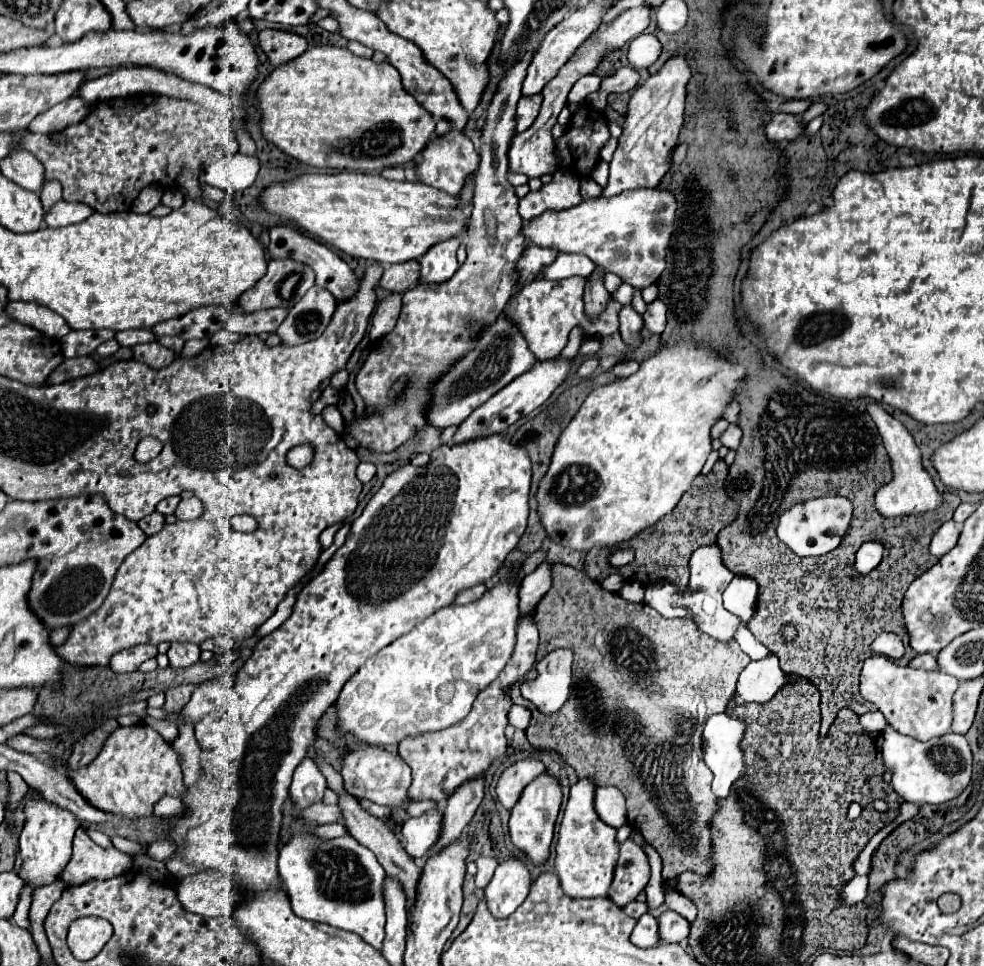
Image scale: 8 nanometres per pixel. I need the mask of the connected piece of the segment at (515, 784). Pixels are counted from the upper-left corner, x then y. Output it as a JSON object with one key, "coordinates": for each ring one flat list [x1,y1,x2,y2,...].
{"coordinates":[[522,759,516,761,512,765,508,765,496,785,496,795,500,799,500,803,506,809,512,809,514,803,520,799,522,789,544,771,544,763,540,759]]}

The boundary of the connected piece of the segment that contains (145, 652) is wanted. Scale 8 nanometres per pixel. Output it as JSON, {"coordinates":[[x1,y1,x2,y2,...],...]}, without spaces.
{"coordinates":[[136,645,136,647,130,647,130,649,124,649,116,655,110,657,110,669,114,673,132,673,136,671,146,659,150,657,156,657,158,651,156,647,152,645]]}

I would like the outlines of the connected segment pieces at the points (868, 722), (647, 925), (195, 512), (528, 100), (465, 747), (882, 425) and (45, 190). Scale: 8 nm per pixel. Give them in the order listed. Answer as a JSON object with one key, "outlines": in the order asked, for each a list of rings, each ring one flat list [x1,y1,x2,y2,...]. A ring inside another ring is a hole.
{"outlines":[[[874,711,874,713,864,713,864,715,860,715,860,723,862,723,862,727,866,729,866,731,884,731,884,727,888,725,886,723,886,719,884,719,884,715,880,713,880,711]],[[646,913,638,919,638,923,636,923,636,927,630,935,630,941,636,947,654,947,654,945,658,945,658,923,650,913]],[[190,497,190,499,182,499,174,511,176,519,184,519,184,521,190,521,190,519,196,519,202,515,202,503,196,499,196,497]],[[532,95,532,97,522,97,518,101,518,113,516,113,516,121,518,121,518,133,526,131,532,127,534,119,538,117,542,105,542,95]],[[532,613,522,615,518,619,516,631,516,647,510,663,502,669,498,679,494,679,484,691,478,693,472,711,466,719,454,723,454,727,446,727,442,731,416,735,410,739,402,739,398,753,412,769,412,785,408,795,412,799,434,799,436,803,448,799,464,781,470,781,490,767,490,763,498,757,506,755,506,735,504,729,508,725,506,713,512,705,510,701,510,687,518,679,522,679,534,665,534,655,538,649,538,629,534,627]],[[868,403,866,411,874,419,878,431,882,435,882,443,884,443,884,447,886,447,890,459,892,459,892,471,894,471,894,479,888,485,884,485,882,489,878,489,878,493,876,493,876,509,884,517,916,515,916,513,924,513,924,511,936,509,942,503,942,495,936,491,932,477,922,467,920,449,914,443,914,439,908,433,908,429,900,421,896,421,892,415,888,415,878,403]],[[47,181,42,188,40,200,44,211,47,213,50,208,62,199,62,186,58,181]]]}

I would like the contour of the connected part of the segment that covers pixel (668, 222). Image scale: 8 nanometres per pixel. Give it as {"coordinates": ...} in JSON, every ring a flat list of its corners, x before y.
{"coordinates":[[634,189,608,199,586,199,584,203,564,211,546,211,540,217,534,217,530,225,522,227,522,235,538,247,556,247,562,253,582,253,590,257,596,265,602,265,606,271,616,273,624,283,630,283,636,289,646,289,648,285,656,283,666,269,666,249,674,233,676,209,676,197,668,189]]}

